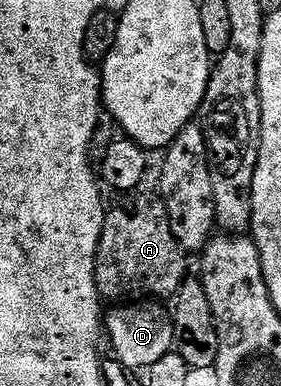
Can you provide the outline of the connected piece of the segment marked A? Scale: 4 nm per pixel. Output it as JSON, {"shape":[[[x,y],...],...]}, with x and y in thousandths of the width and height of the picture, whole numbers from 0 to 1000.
{"shape":[[[555,503],[495,508],[480,510],[488,518],[459,539],[413,539],[402,549],[395,541],[370,565],[342,650],[342,746],[374,780],[441,782],[459,772],[623,769],[676,705],[669,702],[673,666],[633,627],[633,617],[619,617],[619,596],[605,596],[605,565],[591,554],[584,521]]]}

